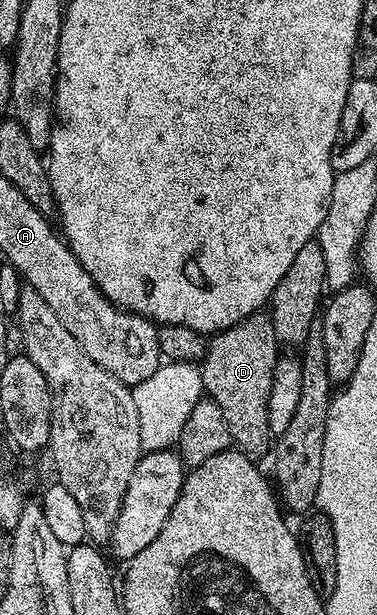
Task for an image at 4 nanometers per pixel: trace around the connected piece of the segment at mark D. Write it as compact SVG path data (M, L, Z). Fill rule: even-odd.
M265 310L254 312L236 325L219 331L209 340L200 370L205 394L220 405L233 446L251 457L271 450L272 436L268 425L268 393L280 358L278 334Z

